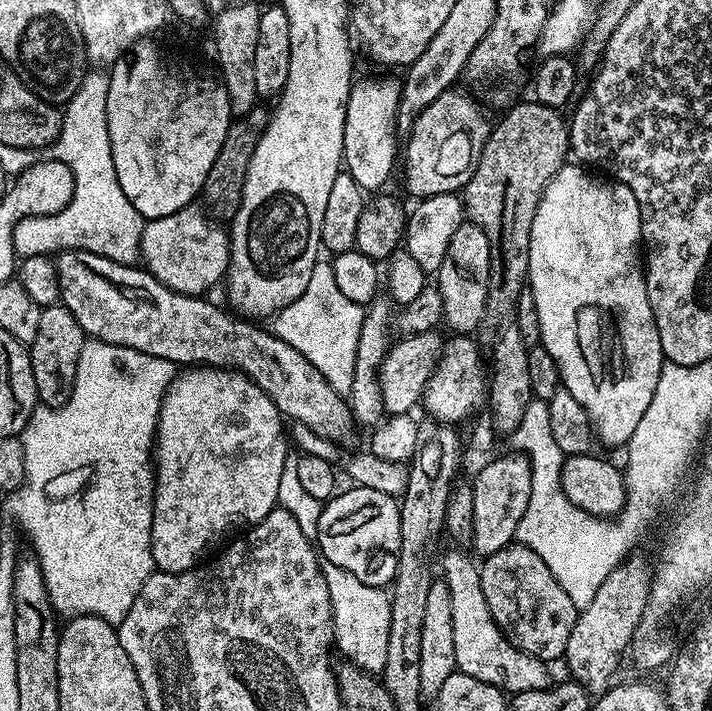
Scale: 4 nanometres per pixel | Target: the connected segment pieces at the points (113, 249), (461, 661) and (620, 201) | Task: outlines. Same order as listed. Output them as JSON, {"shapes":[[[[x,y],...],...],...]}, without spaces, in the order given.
{"shapes":[[[[94,71],[98,72],[85,78],[73,94],[68,109],[63,109],[60,135],[50,148],[51,155],[73,172],[74,190],[72,201],[60,213],[52,215],[52,224],[48,224],[48,245],[56,250],[56,232],[60,232],[60,250],[93,252],[119,264],[135,265],[142,256],[140,243],[146,221],[134,210],[132,199],[122,194],[122,186],[118,186],[106,122],[108,76],[100,73],[103,71]]],[[[464,552],[446,553],[442,579],[450,592],[450,615],[454,618],[454,658],[457,669],[508,694],[549,687],[549,665],[537,656],[515,648],[494,622],[490,606],[486,606],[486,594],[482,594],[477,561],[472,561]]],[[[568,162],[565,163],[563,168],[558,170],[558,174],[554,174],[554,178],[546,186],[543,196],[540,197],[540,205],[538,206],[538,210],[534,214],[534,226],[530,230],[530,262],[528,263],[528,279],[526,284],[527,287],[532,289],[534,304],[537,306],[538,310],[538,320],[541,326],[540,344],[550,355],[552,355],[554,362],[560,370],[563,391],[570,393],[571,396],[573,396],[573,398],[588,411],[589,417],[594,425],[595,431],[598,433],[599,439],[601,436],[601,438],[608,444],[620,444],[620,446],[624,446],[627,445],[629,440],[631,440],[634,430],[638,430],[638,422],[642,422],[642,414],[646,414],[646,406],[650,406],[650,398],[654,398],[654,390],[658,390],[660,388],[658,386],[658,378],[662,374],[662,366],[666,361],[664,359],[664,351],[662,350],[662,338],[658,338],[658,326],[656,325],[654,314],[650,310],[650,298],[646,294],[646,282],[644,281],[646,268],[642,263],[642,237],[640,234],[640,207],[638,206],[638,202],[634,198],[634,194],[625,184],[613,182],[608,178],[604,178],[604,181],[595,180],[591,174],[593,175],[587,167],[581,166],[576,162]]]]}

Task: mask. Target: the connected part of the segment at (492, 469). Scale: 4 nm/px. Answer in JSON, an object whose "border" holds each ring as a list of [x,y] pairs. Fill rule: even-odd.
{"border":[[[489,459],[488,465],[475,473],[472,480],[474,490],[474,518],[472,519],[471,547],[481,552],[481,557],[492,556],[498,550],[508,547],[517,539],[522,514],[530,502],[532,489],[532,468],[527,459]]]}

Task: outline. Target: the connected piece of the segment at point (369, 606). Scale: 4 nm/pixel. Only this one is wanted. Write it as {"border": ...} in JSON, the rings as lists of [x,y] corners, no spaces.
{"border":[[[325,563],[324,578],[330,602],[332,603],[332,623],[334,642],[346,652],[355,663],[366,672],[383,673],[387,662],[388,643],[390,642],[391,595],[384,588],[375,588],[342,570],[338,566]]]}

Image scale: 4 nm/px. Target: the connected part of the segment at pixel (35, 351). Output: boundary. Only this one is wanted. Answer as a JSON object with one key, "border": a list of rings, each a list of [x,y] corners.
{"border":[[[57,302],[41,307],[38,338],[34,338],[30,346],[30,355],[36,394],[43,407],[61,408],[67,403],[78,374],[78,360],[85,339],[82,326],[78,326],[74,314],[70,314],[70,310],[65,308],[63,303]]]}

